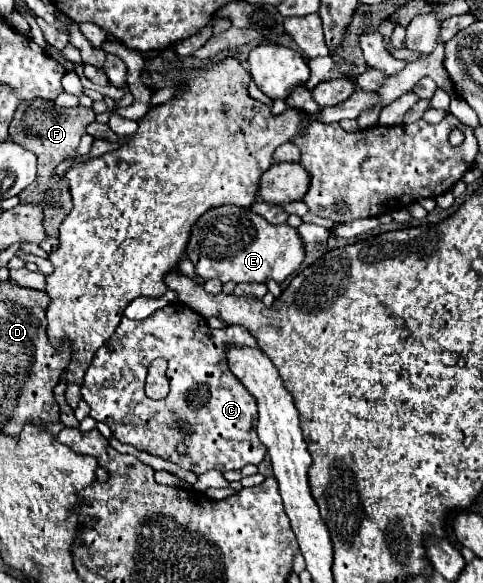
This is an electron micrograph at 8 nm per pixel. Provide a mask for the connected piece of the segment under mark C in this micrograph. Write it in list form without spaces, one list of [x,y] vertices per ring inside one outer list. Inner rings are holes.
[[[172,302],[144,320],[122,318],[114,338],[98,350],[92,366],[86,370],[82,384],[82,398],[90,406],[90,416],[98,422],[106,422],[116,440],[130,444],[138,450],[144,450],[152,456],[160,456],[168,462],[178,464],[180,468],[192,470],[194,474],[204,474],[208,470],[240,470],[248,464],[260,464],[264,460],[266,448],[262,446],[256,434],[258,406],[254,396],[246,386],[232,374],[226,354],[228,346],[248,346],[256,348],[256,340],[242,326],[226,326],[212,330],[206,326],[206,318],[194,312],[182,302]],[[164,358],[168,362],[166,378],[170,382],[170,392],[164,400],[150,400],[144,394],[144,380],[152,360]],[[178,444],[186,446],[186,454],[178,454]]]

